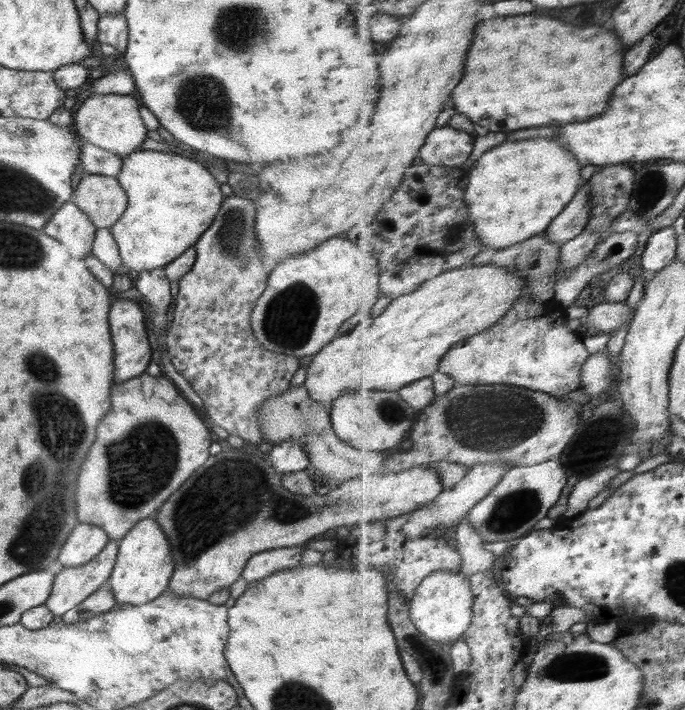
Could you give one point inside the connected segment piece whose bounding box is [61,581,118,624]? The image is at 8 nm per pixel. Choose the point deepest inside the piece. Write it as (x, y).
(101, 601)

